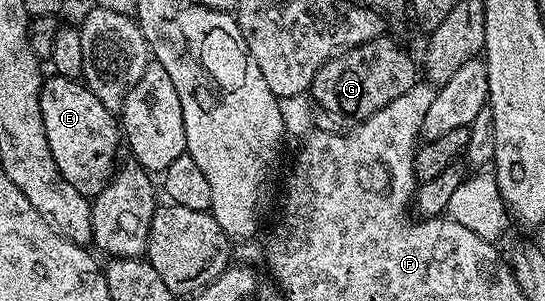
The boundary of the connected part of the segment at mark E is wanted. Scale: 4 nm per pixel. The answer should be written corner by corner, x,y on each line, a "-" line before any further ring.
57,73
51,76
42,81
40,117
44,117
44,133
48,137
48,149
52,149
52,161
56,161
60,177
76,193
87,197
99,195
110,184
119,162
118,143
120,147
124,139
119,120
115,112
104,109
100,97
93,95
85,83

